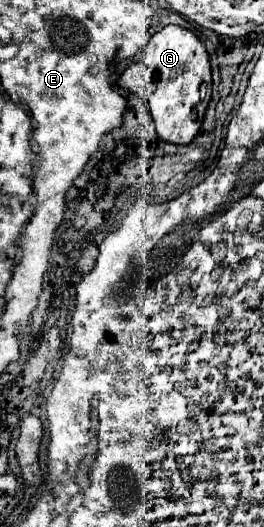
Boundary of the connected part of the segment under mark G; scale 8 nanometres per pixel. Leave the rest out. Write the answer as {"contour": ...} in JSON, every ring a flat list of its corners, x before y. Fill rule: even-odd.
{"contour":[[164,26,144,48,142,58,146,70,146,102,150,106,156,132,162,140,174,144,190,144,202,126,206,106,210,102,210,56,202,40,182,26]]}

